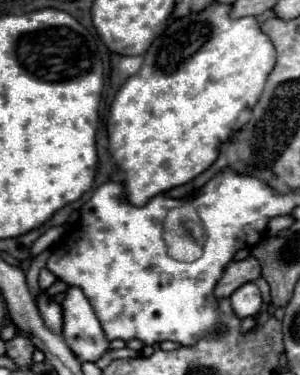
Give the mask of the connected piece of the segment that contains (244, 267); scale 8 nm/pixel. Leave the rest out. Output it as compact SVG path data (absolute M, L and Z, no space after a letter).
M249 256L247 260L241 260L241 262L231 262L223 272L223 278L215 286L215 298L217 300L229 298L239 286L243 286L245 282L253 282L259 276L261 276L261 268L253 256Z

